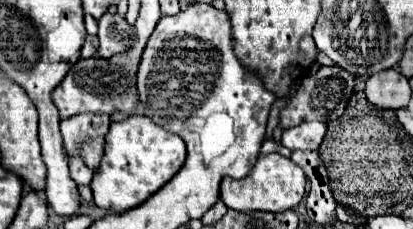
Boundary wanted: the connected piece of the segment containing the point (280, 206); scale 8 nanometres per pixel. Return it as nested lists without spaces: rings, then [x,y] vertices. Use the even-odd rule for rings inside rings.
[[[271,152],[271,154],[261,154],[255,162],[255,166],[251,168],[251,172],[241,178],[241,180],[233,180],[233,178],[223,178],[221,180],[221,200],[227,204],[227,208],[233,208],[237,212],[285,212],[295,208],[301,198],[305,194],[305,174],[303,170],[291,162],[289,158],[281,156],[279,152]]]

